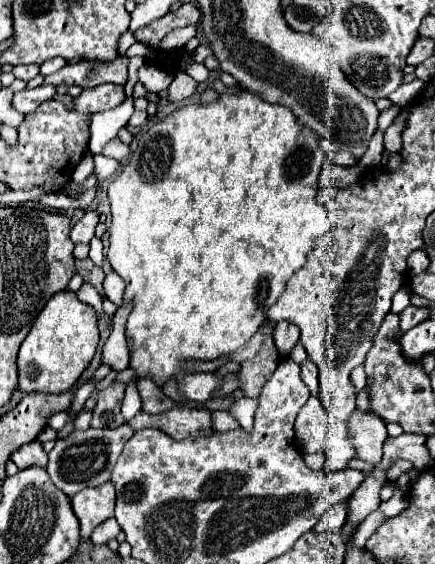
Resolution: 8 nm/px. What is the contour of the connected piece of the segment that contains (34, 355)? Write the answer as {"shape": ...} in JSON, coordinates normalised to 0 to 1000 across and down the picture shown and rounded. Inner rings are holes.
{"shape":[[[156,514],[133,518],[97,546],[83,571],[74,574],[69,592],[55,599],[55,606],[46,613],[46,628],[41,628],[41,681],[46,681],[46,691],[55,691],[55,695],[101,695],[101,699],[143,699],[143,695],[161,691],[175,681],[175,674],[184,670],[184,663],[198,656],[207,638],[216,635],[221,617],[225,617],[225,603],[230,603],[230,589],[225,589],[225,571],[221,571],[216,546],[184,535],[170,518],[156,518]]]}

